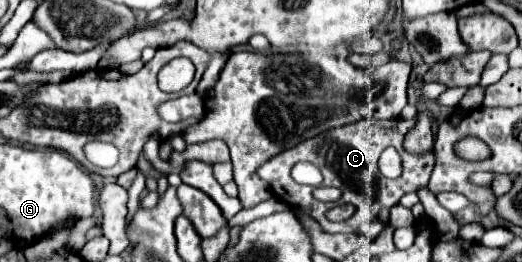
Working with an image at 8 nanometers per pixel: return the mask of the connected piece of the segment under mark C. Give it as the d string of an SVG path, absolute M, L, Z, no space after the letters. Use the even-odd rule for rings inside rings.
M393 118L393 120L359 120L341 128L333 128L327 130L315 138L309 138L307 142L301 142L295 148L289 148L281 154L277 154L275 158L271 158L269 162L265 162L257 174L269 182L275 198L279 198L281 202L289 204L291 208L311 208L311 216L315 220L319 220L319 224L323 226L325 232L331 234L357 234L357 236L367 236L367 238L375 238L381 234L381 230L387 226L389 222L389 210L401 200L403 194L407 192L415 192L419 186L427 186L431 170L435 166L435 154L431 152L423 152L423 154L411 154L403 148L405 142L405 134L409 132L409 128L415 124L415 120L401 120L401 118ZM393 146L397 148L397 152L403 158L403 174L395 180L385 178L379 168L377 168L377 160L379 154L387 148ZM299 160L311 160L313 164L317 164L323 172L323 186L335 186L339 190L343 190L341 200L325 204L325 202L317 202L313 200L311 192L313 186L301 186L295 184L289 176L291 168L295 162ZM339 204L353 204L357 210L355 214L345 220L345 222L329 222L323 212L327 212L333 206Z

